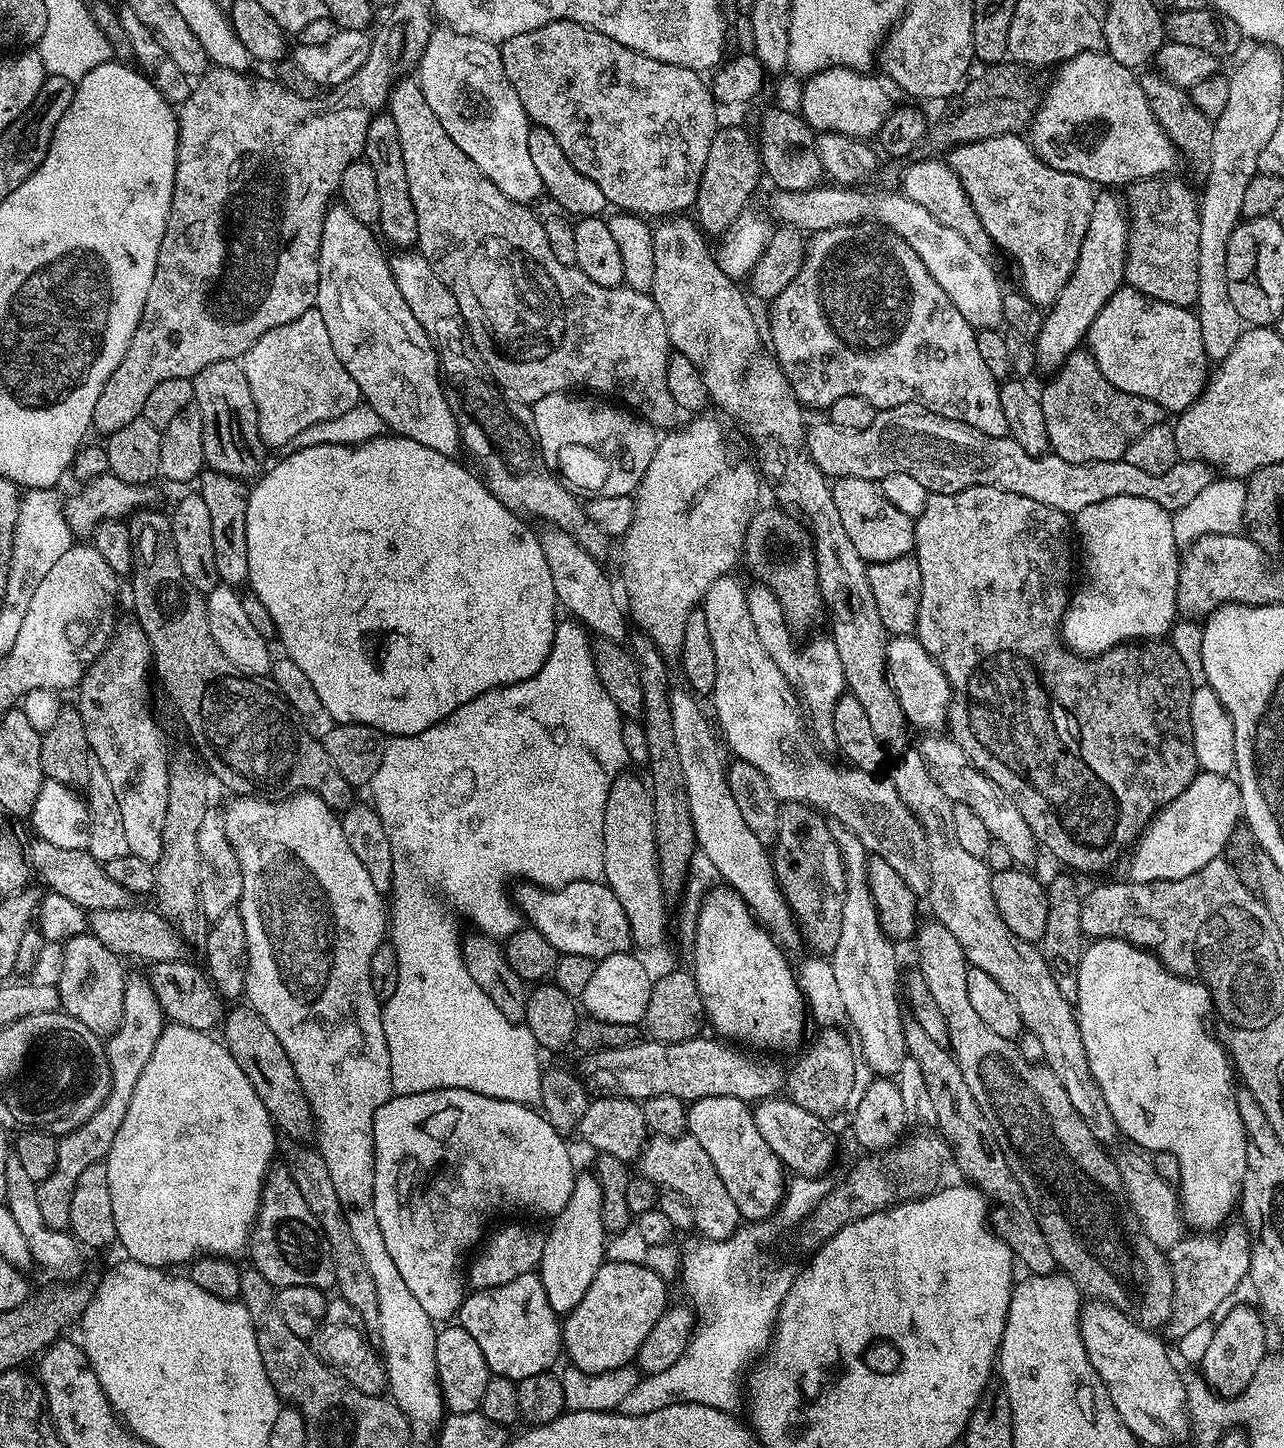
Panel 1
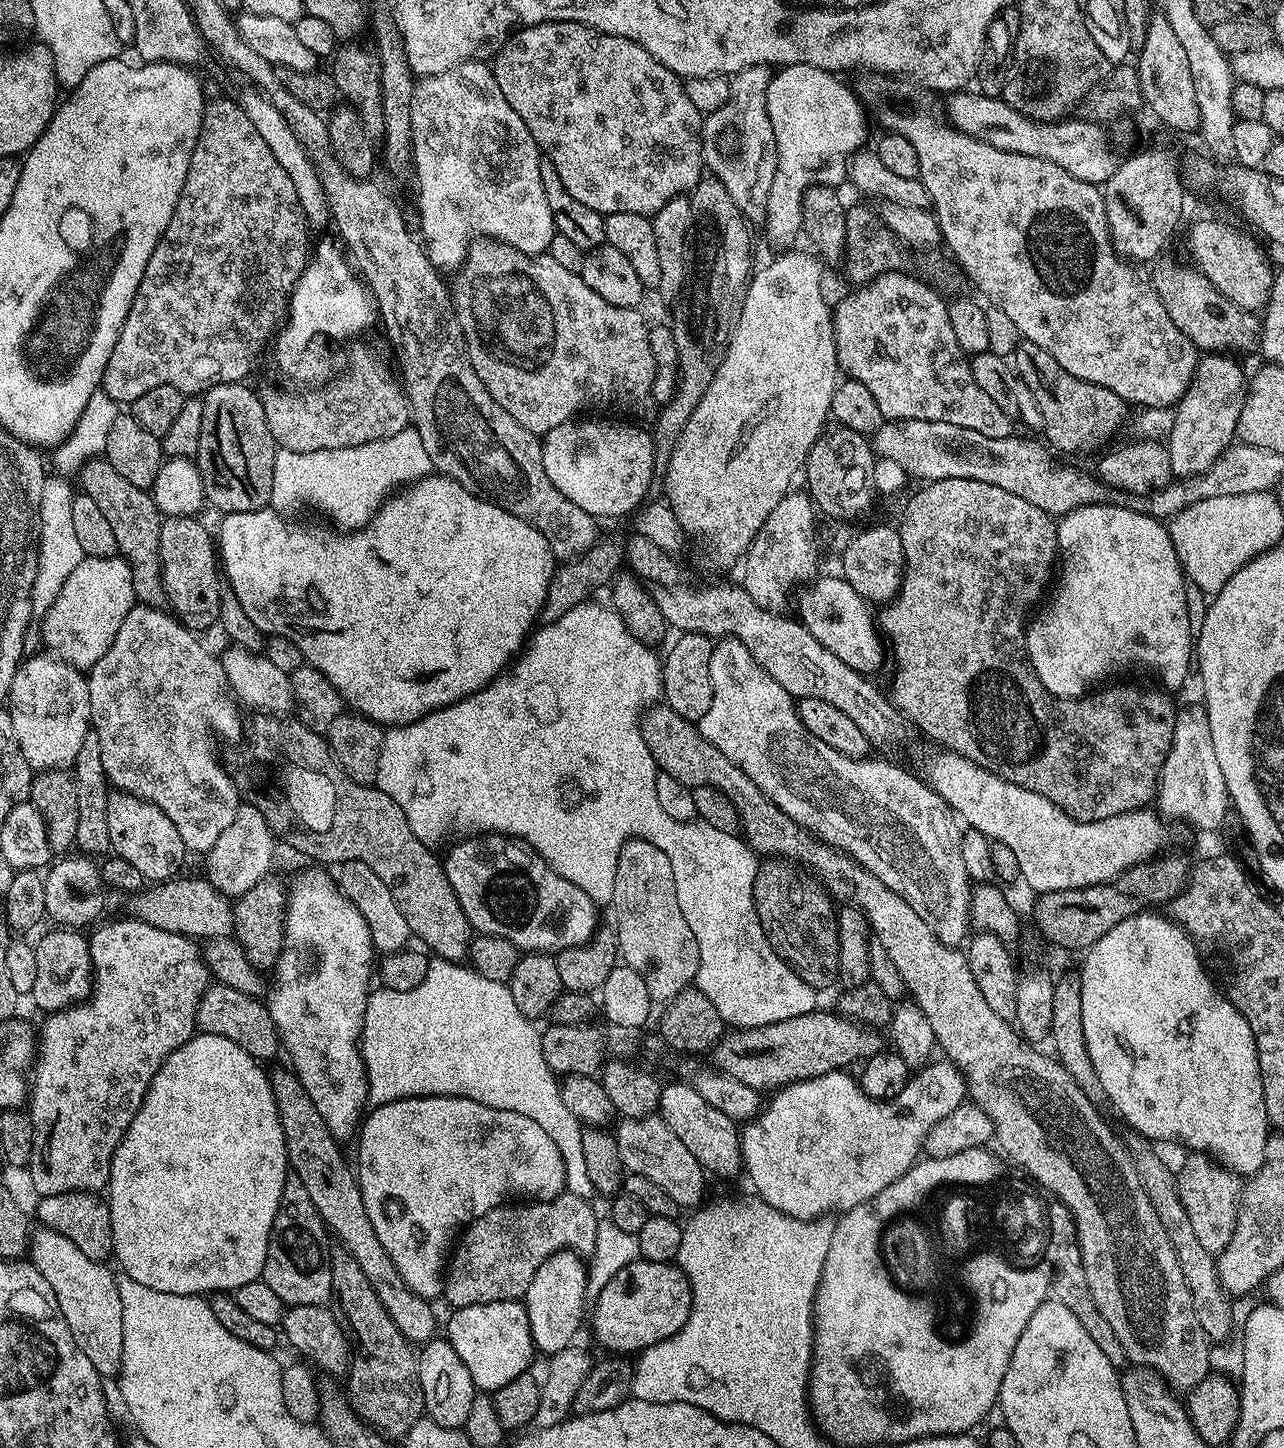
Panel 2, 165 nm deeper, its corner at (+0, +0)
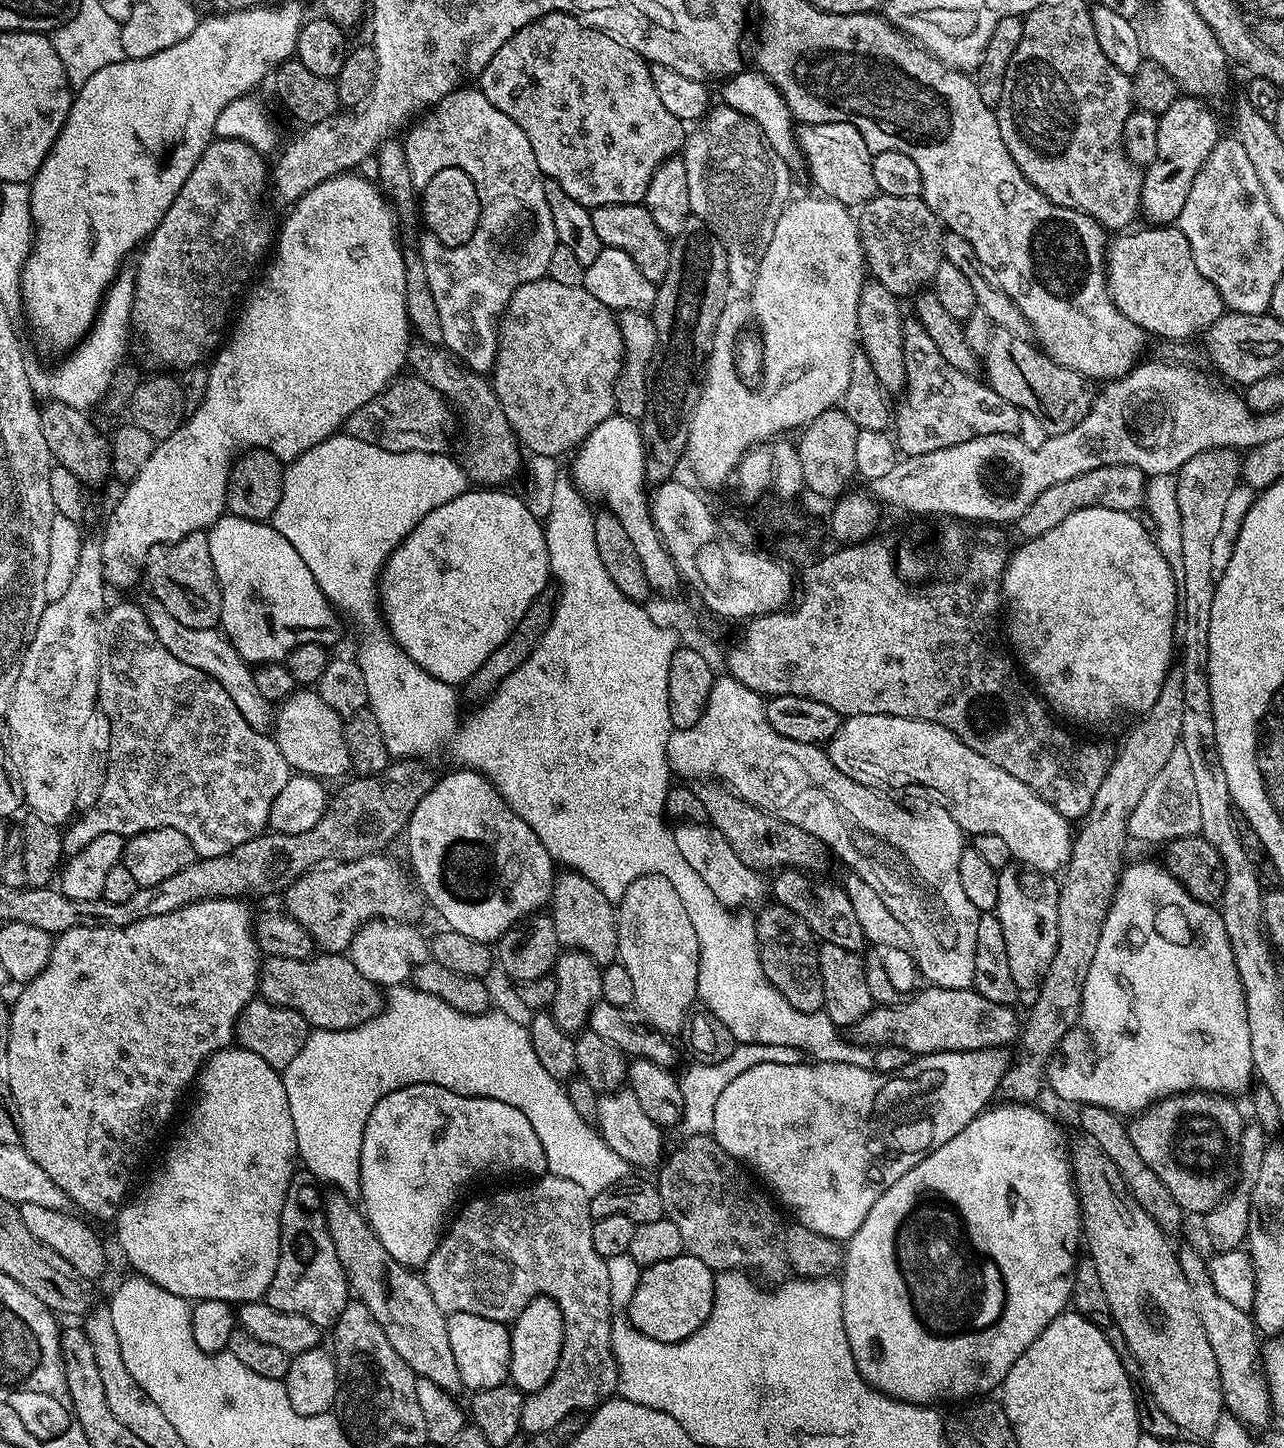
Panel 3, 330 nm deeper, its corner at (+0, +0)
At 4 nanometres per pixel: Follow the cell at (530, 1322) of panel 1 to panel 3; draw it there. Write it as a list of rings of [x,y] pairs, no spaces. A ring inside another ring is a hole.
[[[453,1312],[448,1316],[446,1334],[450,1334],[450,1350],[454,1353],[454,1366],[458,1366],[458,1374],[465,1389],[481,1392],[508,1380],[512,1337],[508,1324],[494,1322],[494,1318],[482,1318],[478,1314]]]

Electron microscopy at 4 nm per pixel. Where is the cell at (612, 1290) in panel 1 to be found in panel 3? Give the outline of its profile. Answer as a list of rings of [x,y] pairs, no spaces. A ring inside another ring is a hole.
[[[681,1254],[678,1258],[670,1258],[670,1262],[654,1262],[654,1266],[645,1268],[639,1273],[634,1294],[628,1300],[630,1322],[638,1331],[646,1334],[646,1338],[654,1338],[667,1344],[682,1342],[690,1338],[694,1330],[702,1327],[706,1318],[710,1318],[710,1310],[714,1306],[715,1285],[716,1276],[712,1268],[693,1256]]]

